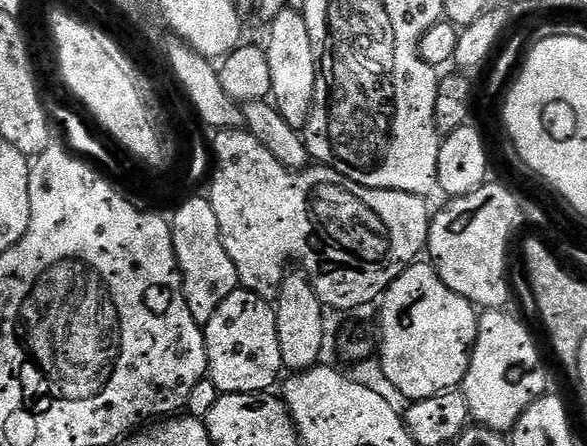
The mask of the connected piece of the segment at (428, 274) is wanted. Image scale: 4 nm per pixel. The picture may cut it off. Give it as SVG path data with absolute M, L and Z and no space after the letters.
M419 260L408 266L405 272L401 272L401 276L397 276L397 280L391 282L391 287L383 293L379 310L379 334L377 330L377 338L383 341L383 355L380 356L379 362L383 365L383 374L387 377L387 382L399 394L404 394L407 400L411 402L420 402L429 396L437 396L444 394L447 390L453 390L462 387L463 377L471 363L471 349L475 346L475 337L479 331L479 314L477 308L469 300L465 300L465 296L461 296L457 292L453 292L441 280L441 276L435 271L434 265L428 264L426 261Z

